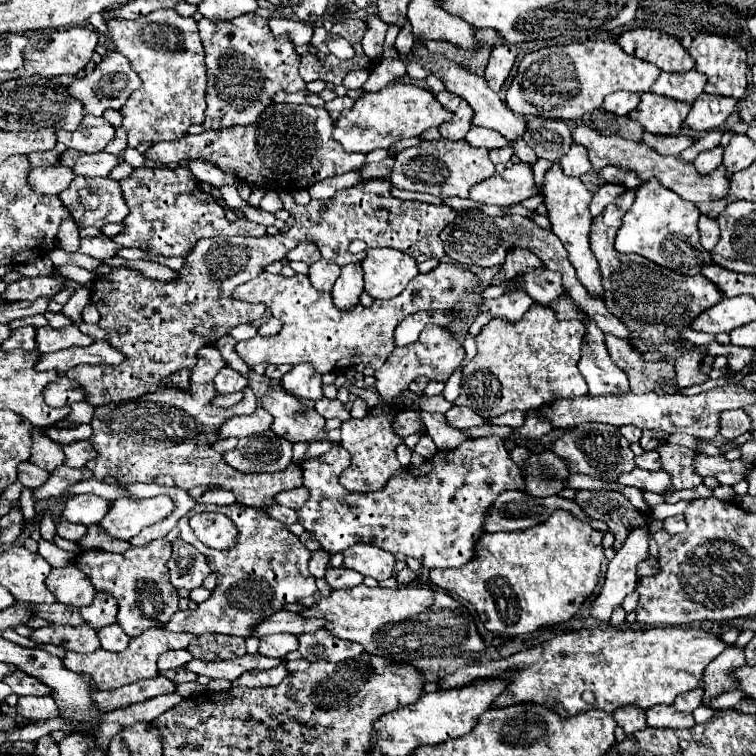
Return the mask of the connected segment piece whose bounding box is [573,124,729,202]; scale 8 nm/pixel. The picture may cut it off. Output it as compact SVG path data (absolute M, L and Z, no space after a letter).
M581 124L573 130L573 140L577 144L583 144L589 150L589 160L591 160L593 168L601 170L603 166L625 166L625 170L633 170L637 174L637 178L641 178L641 182L657 178L665 188L673 190L675 194L679 194L683 200L689 200L689 202L719 200L729 190L729 180L727 180L727 174L725 174L725 166L719 166L709 176L701 176L701 174L697 174L693 164L685 164L675 156L661 156L655 150L649 150L645 144L623 140L619 136L603 136L599 132L595 132L593 128L581 126Z

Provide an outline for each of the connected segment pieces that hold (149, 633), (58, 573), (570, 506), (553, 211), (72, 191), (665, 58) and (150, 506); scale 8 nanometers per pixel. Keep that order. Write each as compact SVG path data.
M149 628L145 630L145 634L137 636L137 638L131 638L127 650L123 652L105 652L105 650L95 650L91 654L73 654L73 652L67 652L65 658L63 658L63 664L65 668L77 672L77 674L83 674L83 676L89 676L97 690L115 690L115 688L121 688L125 684L133 684L137 680L143 680L143 678L155 678L157 676L157 658L159 654L167 652L167 650L181 650L181 648L187 648L189 642L197 638L193 634L175 634L175 632L165 632L163 628Z
M75 566L53 568L45 584L65 606L83 608L89 606L95 598L95 588L89 584L89 578L85 578L85 574L81 574L81 570Z
M521 490L503 492L485 518L485 532L517 532L545 522L555 510L567 510L577 520L588 523L586 516L573 502L561 496L533 498Z
M557 164L545 174L545 206L549 210L549 222L551 222L551 232L563 242L563 246L569 252L569 260L573 262L577 270L577 280L589 290L589 294L595 294L603 298L603 286L601 286L601 272L599 264L589 248L589 230L591 230L591 214L589 214L589 202L591 202L591 192L589 188L579 180L565 176Z
M75 176L59 196L79 228L123 222L129 214L125 200L119 198L119 182L111 178Z
M635 28L627 30L617 38L617 44L631 56L659 66L663 72L689 72L695 62L677 38L661 34L657 30Z
M169 496L155 498L119 498L111 502L111 510L99 522L113 538L129 540L137 536L143 528L161 522L175 510L175 504Z

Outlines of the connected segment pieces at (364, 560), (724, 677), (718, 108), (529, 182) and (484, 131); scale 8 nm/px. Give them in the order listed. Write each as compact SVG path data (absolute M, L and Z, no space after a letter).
M353 544L343 552L343 566L351 568L363 576L371 576L375 580L387 580L393 572L395 558L391 552L381 550L373 544Z
M723 650L717 656L717 660L709 662L709 666L705 668L705 678L703 678L703 684L705 684L703 702L709 702L709 700L721 696L723 692L737 688L733 670L743 664L745 664L743 650Z
M701 94L691 106L691 112L685 118L687 128L697 130L697 132L711 132L717 130L727 116L735 110L737 100L733 98L723 98L723 96L709 96Z
M519 162L473 186L469 200L493 206L509 206L509 204L519 204L535 194L537 188L533 184L531 166Z
M471 126L465 140L475 148L487 148L487 150L507 146L507 142L505 142L505 138L501 138L501 134L489 130L489 128L479 128L479 126Z

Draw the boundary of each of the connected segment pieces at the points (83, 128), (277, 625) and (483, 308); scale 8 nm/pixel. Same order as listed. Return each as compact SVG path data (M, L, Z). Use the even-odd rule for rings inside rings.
M85 114L75 132L57 130L55 136L57 142L65 144L67 148L73 148L83 154L97 154L105 150L109 140L113 140L115 128L109 122L105 122L105 118L95 118Z
M281 610L281 614L273 614L273 618L265 618L265 622L261 622L261 626L257 626L257 630L253 630L255 638L263 638L269 634L277 634L277 632L289 632L289 634L305 634L305 632L313 632L319 630L321 622L319 620L305 620L295 612L285 612Z
M517 290L515 294L503 294L495 300L481 300L475 314L487 312L491 318L501 318L507 322L519 322L523 314L531 308L533 300L523 290Z

